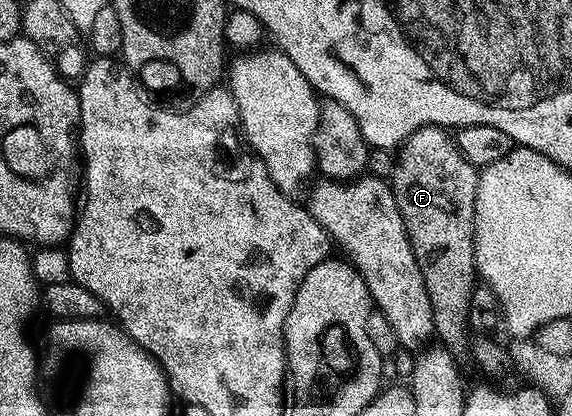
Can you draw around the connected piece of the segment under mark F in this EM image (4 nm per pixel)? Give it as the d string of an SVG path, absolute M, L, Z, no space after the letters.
M422 125L413 131L395 155L395 166L389 176L391 194L409 235L413 259L417 259L421 269L425 291L429 291L434 336L444 349L459 355L469 345L467 320L471 297L477 288L475 189L479 186L480 170L461 155L454 136L438 125Z

